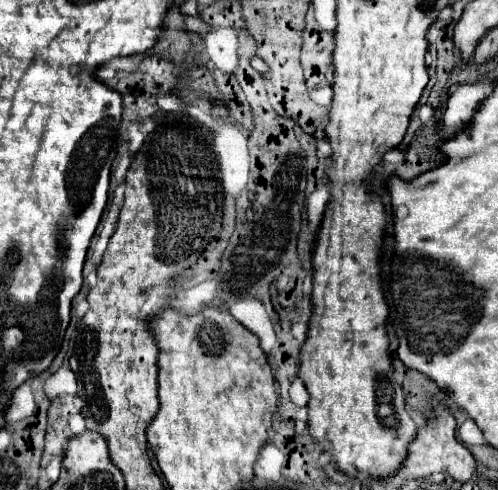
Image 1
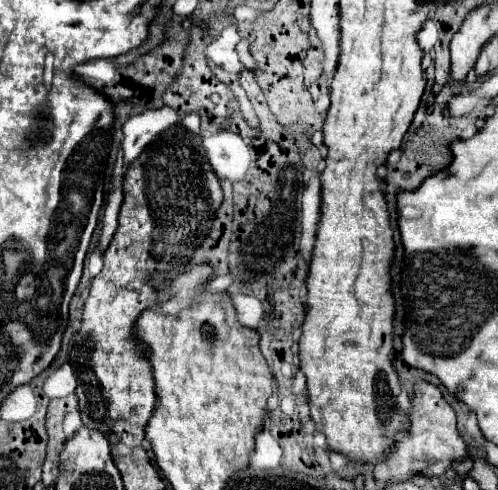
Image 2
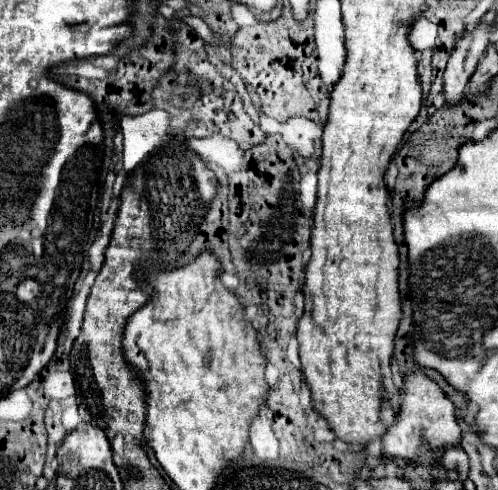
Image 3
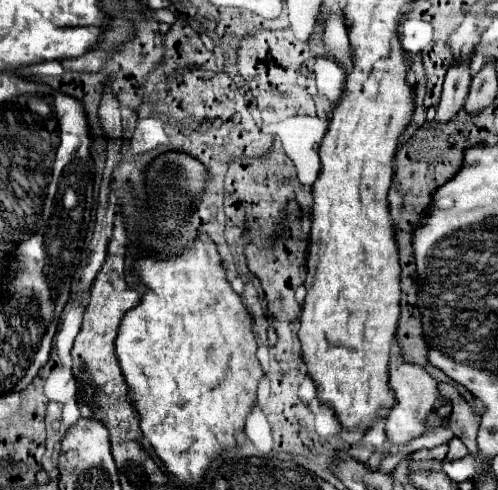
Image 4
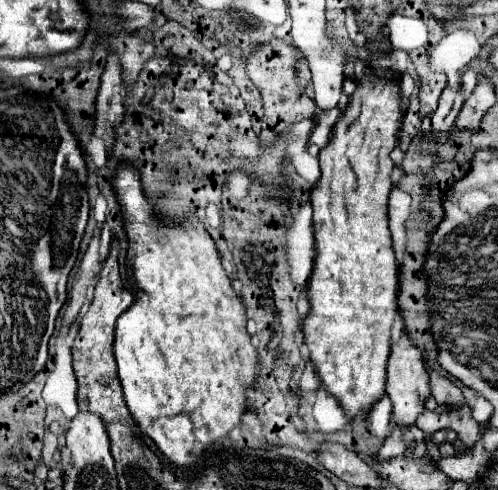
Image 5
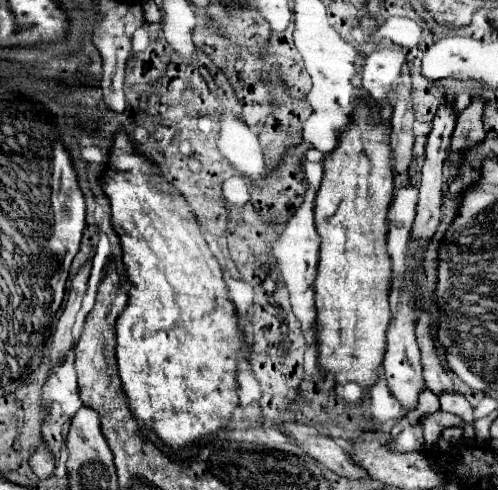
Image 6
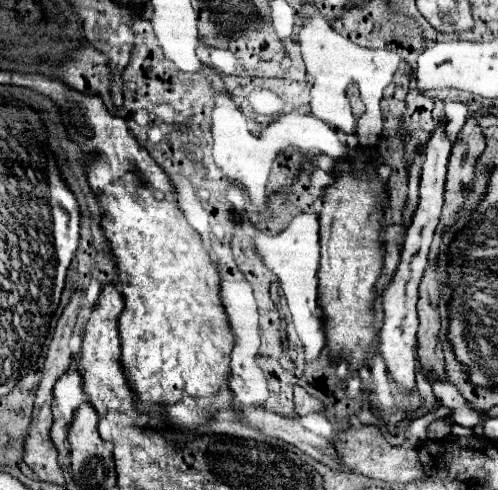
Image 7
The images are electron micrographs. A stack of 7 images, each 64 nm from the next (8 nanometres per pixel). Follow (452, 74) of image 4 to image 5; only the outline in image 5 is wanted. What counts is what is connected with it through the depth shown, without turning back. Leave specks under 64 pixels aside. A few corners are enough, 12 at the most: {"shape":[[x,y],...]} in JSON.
{"shape":[[462,86],[446,88],[432,134],[448,134],[464,104]]}

